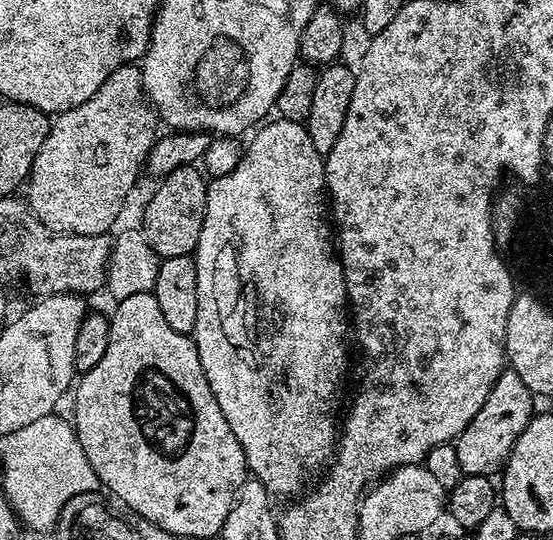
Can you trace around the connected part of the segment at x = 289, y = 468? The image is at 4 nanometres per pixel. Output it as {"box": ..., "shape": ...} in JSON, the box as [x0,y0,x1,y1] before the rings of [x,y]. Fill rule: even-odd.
{"box":[194,117,350,497],"shape":[[[276,117],[265,122],[252,137],[252,140],[247,140],[244,156],[242,161],[238,161],[238,166],[231,173],[212,179],[208,184],[206,217],[202,221],[202,233],[198,237],[194,252],[198,269],[198,321],[194,338],[198,357],[202,361],[202,373],[206,373],[206,381],[210,385],[210,393],[214,393],[214,401],[218,401],[222,417],[226,417],[226,425],[230,425],[234,437],[238,437],[238,445],[242,445],[242,453],[246,453],[249,472],[267,489],[269,496],[296,497],[305,490],[304,475],[318,470],[319,467],[324,469],[329,466],[338,442],[336,390],[340,387],[344,366],[348,363],[348,343],[344,338],[347,335],[349,338],[350,335],[350,319],[346,314],[344,267],[340,264],[334,231],[326,214],[324,156],[318,153],[318,149],[314,149],[314,141],[310,141],[307,126]]]}

